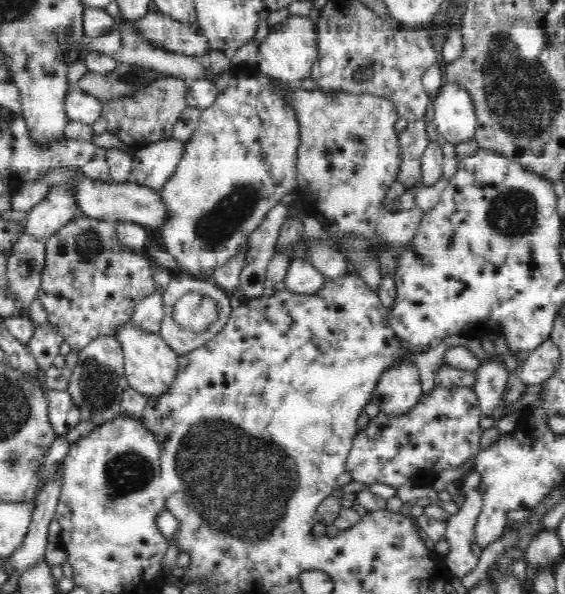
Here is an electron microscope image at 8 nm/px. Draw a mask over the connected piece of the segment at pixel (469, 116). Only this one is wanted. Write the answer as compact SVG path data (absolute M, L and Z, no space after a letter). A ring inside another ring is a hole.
M442 84L433 100L434 123L441 136L452 145L473 141L477 128L473 99L457 85Z

